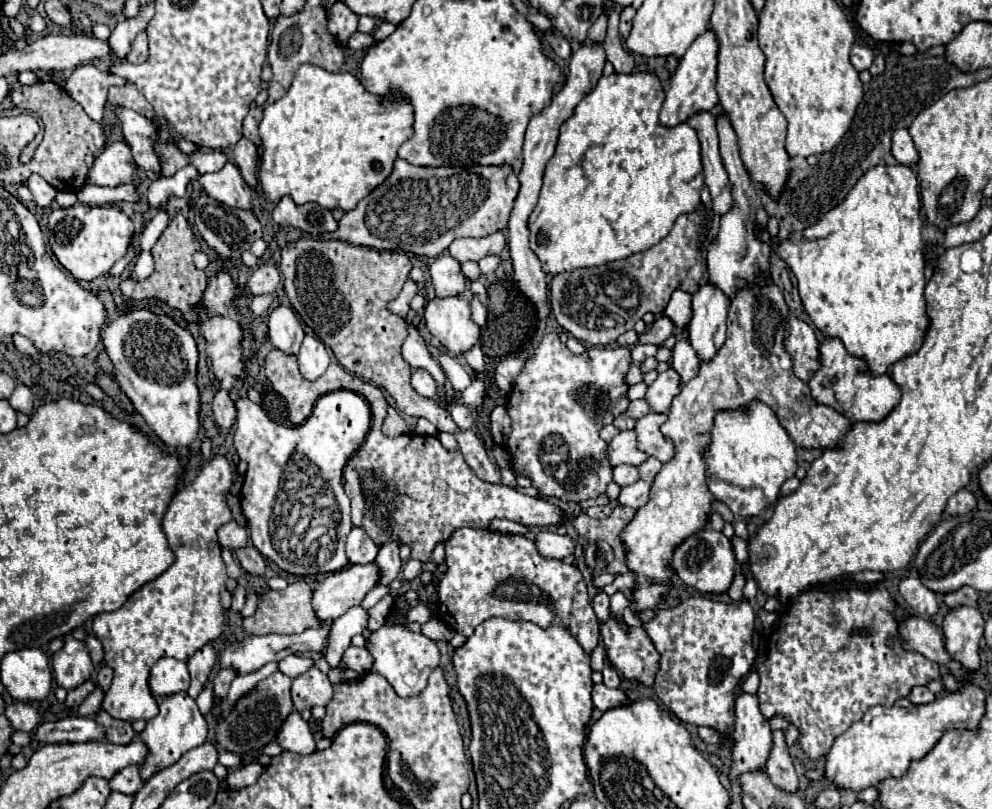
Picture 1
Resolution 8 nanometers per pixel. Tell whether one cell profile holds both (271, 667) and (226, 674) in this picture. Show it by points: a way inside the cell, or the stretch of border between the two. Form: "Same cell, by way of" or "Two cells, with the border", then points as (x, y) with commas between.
Two cells, with the border (226, 700), (230, 684), (231, 682), (233, 682), (233, 680), (235, 680), (235, 678), (238, 675)

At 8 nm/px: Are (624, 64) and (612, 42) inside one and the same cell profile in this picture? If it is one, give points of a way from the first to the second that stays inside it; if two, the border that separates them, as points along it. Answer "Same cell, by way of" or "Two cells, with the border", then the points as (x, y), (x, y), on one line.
Same cell, by way of (619, 53)

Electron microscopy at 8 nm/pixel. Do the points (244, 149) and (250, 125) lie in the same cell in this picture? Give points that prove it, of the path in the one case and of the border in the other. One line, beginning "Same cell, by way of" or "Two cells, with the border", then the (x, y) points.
Two cells, with the border (242, 137), (248, 138), (257, 146)

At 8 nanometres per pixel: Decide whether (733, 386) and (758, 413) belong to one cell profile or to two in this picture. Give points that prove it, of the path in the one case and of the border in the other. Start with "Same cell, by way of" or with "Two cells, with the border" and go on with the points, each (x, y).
Two cells, with the border (710, 442), (714, 419), (719, 412), (747, 409), (751, 402), (761, 401), (773, 409), (773, 412), (778, 416), (779, 424), (786, 428), (796, 447)

